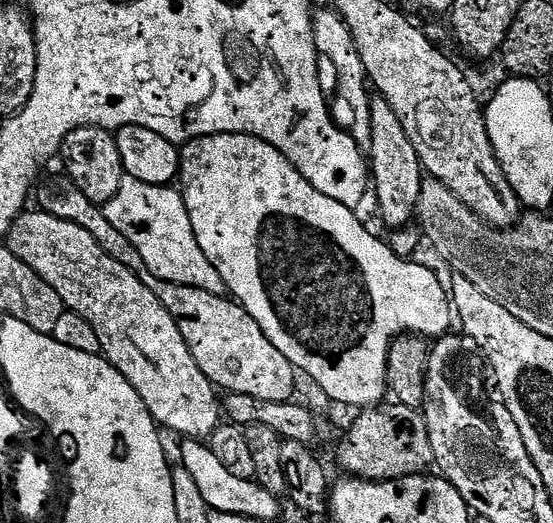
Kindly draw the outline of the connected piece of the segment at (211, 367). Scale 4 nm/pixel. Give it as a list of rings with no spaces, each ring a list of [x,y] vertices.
[[[67,177],[60,178],[53,179],[50,183],[43,184],[44,182],[42,182],[36,188],[36,206],[40,210],[46,211],[48,215],[54,215],[63,221],[71,221],[75,225],[87,229],[87,233],[91,233],[91,237],[95,237],[98,245],[112,259],[118,259],[122,265],[139,277],[139,281],[143,281],[143,285],[147,285],[147,289],[151,289],[151,293],[155,293],[155,297],[165,306],[167,313],[171,313],[171,317],[179,325],[179,333],[183,333],[183,341],[187,343],[187,349],[191,351],[191,357],[195,357],[195,365],[199,365],[199,369],[203,369],[203,373],[213,382],[214,387],[225,393],[246,395],[247,397],[255,397],[259,401],[271,401],[272,403],[288,403],[294,398],[293,375],[295,376],[295,368],[267,341],[265,334],[259,329],[259,325],[255,325],[249,314],[241,308],[240,303],[225,295],[212,295],[203,289],[180,287],[177,283],[164,283],[162,279],[155,277],[141,263],[139,253],[135,253],[135,249],[127,241],[127,237],[123,237],[123,233],[119,233],[119,229],[115,229],[107,221],[104,210],[98,204],[92,203],[70,179]]]

